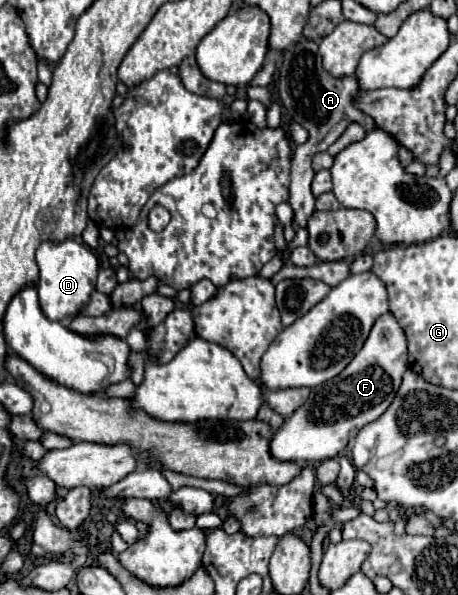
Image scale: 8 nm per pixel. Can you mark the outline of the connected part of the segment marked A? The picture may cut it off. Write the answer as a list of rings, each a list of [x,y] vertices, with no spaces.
[[[298,40],[292,50],[288,48],[284,54],[284,62],[280,68],[280,80],[278,80],[278,96],[282,100],[282,106],[286,108],[286,114],[292,122],[304,126],[308,130],[308,140],[306,144],[298,146],[294,150],[294,158],[292,158],[292,182],[290,182],[290,206],[294,210],[294,222],[298,226],[306,226],[308,218],[314,212],[314,194],[310,192],[310,182],[314,178],[314,170],[312,170],[312,156],[318,152],[328,150],[338,138],[340,134],[346,130],[346,126],[350,122],[358,122],[362,124],[366,130],[374,130],[376,124],[372,122],[372,118],[368,118],[366,114],[362,114],[360,110],[356,110],[352,106],[352,98],[358,92],[358,80],[354,76],[330,76],[330,72],[326,72],[322,68],[322,58],[318,52],[318,44],[314,40]]]

